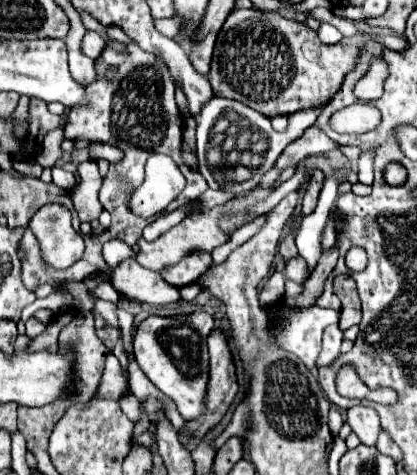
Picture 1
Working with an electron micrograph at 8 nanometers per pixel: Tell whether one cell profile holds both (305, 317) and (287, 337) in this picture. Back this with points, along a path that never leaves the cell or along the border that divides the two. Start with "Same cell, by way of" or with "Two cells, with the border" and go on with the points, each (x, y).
Same cell, by way of (298, 328)

